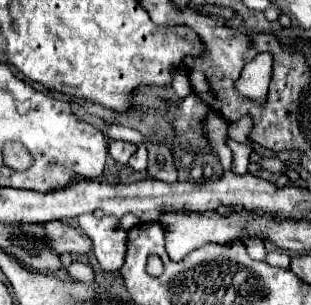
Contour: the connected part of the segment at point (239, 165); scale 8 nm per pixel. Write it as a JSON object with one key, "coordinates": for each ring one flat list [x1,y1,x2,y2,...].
{"coordinates":[[228,138,226,144,232,150,232,172,234,174,248,174,252,148,250,146,242,146,240,142,234,142,232,138]]}

